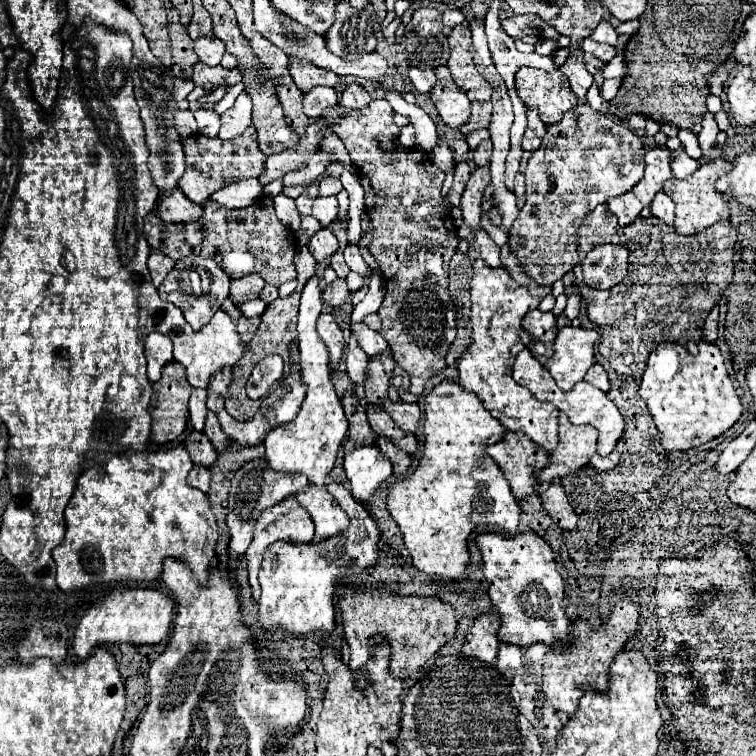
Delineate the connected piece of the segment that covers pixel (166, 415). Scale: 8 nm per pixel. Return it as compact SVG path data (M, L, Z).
M170 362L162 370L162 378L152 384L156 386L150 402L150 414L152 414L152 438L158 444L166 444L176 440L184 430L188 422L188 396L194 390L186 380L186 368L180 362Z

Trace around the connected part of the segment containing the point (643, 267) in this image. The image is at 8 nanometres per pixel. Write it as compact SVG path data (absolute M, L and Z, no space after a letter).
M598 204L580 224L578 228L578 258L582 260L586 252L590 252L594 246L604 244L604 240L612 240L612 244L624 246L630 252L628 258L628 276L614 288L610 290L596 290L584 284L582 278L582 268L580 264L574 266L576 274L576 284L580 288L582 298L588 304L588 318L598 326L600 330L600 342L598 350L604 358L608 358L610 368L616 370L618 374L626 374L634 380L640 380L650 352L662 344L662 342L676 342L688 348L688 352L696 354L696 344L702 340L702 330L704 330L704 320L708 312L720 302L720 296L724 288L732 282L732 256L734 256L734 244L736 244L736 228L732 222L716 222L708 226L704 232L696 236L680 236L676 230L668 224L664 224L660 218L650 216L642 218L638 216L632 224L628 226L618 226L616 216L608 212L604 204Z

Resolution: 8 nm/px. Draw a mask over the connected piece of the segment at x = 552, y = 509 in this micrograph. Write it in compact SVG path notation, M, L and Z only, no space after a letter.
M550 484L544 492L540 492L540 500L546 508L546 512L550 514L550 518L554 520L554 524L558 524L562 530L574 530L578 516L572 510L564 490L560 484Z

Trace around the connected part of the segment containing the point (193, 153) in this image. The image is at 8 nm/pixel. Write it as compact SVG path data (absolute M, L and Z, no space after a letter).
M244 132L242 136L236 136L232 140L220 140L218 136L208 138L208 136L196 134L182 140L182 146L186 154L186 172L180 178L178 186L186 194L186 198L190 198L196 204L204 204L212 192L216 192L218 188L226 186L232 180L260 176L266 162L266 156L258 148L256 132Z

